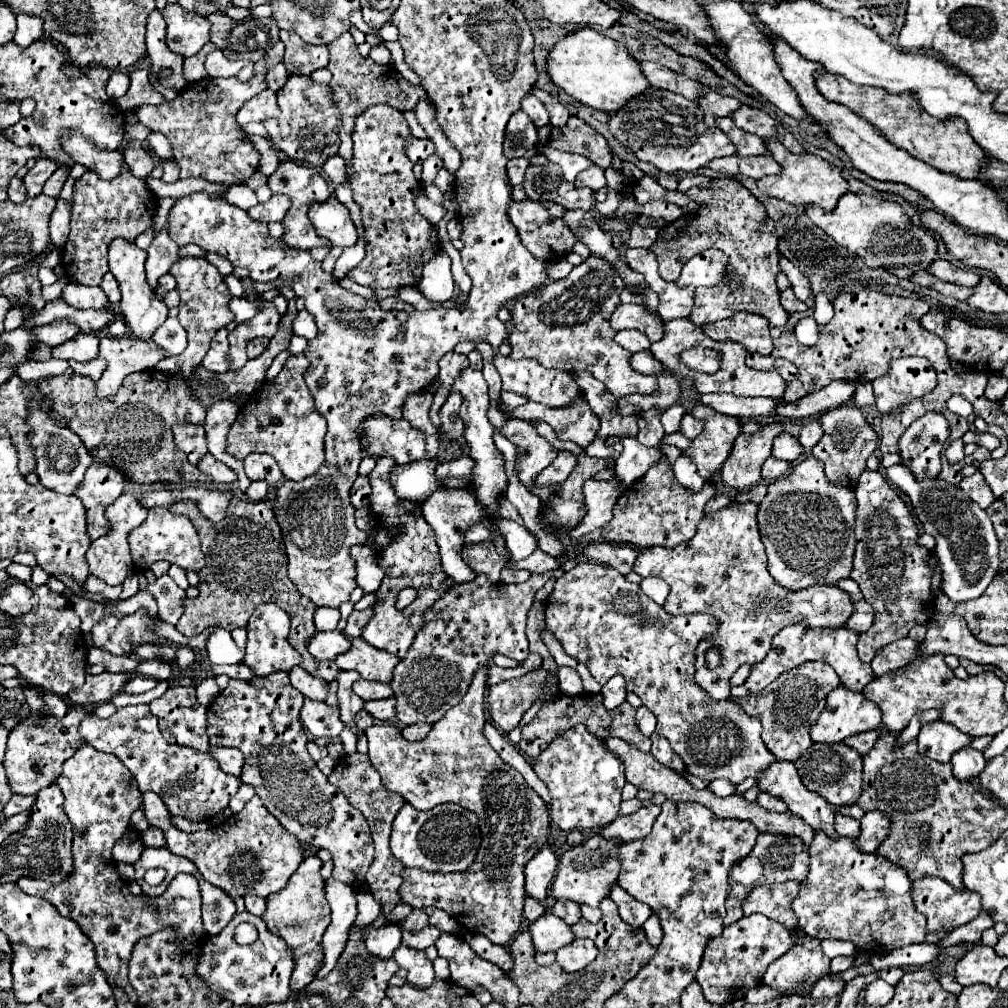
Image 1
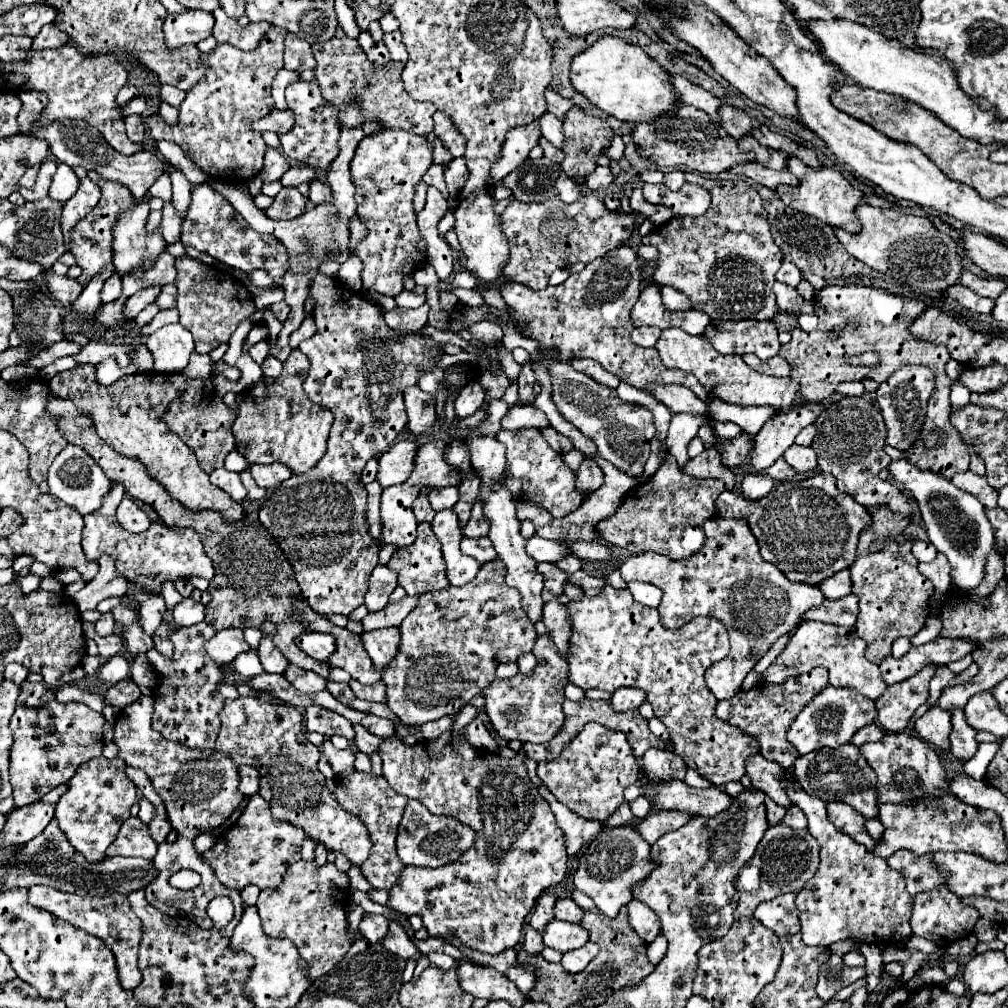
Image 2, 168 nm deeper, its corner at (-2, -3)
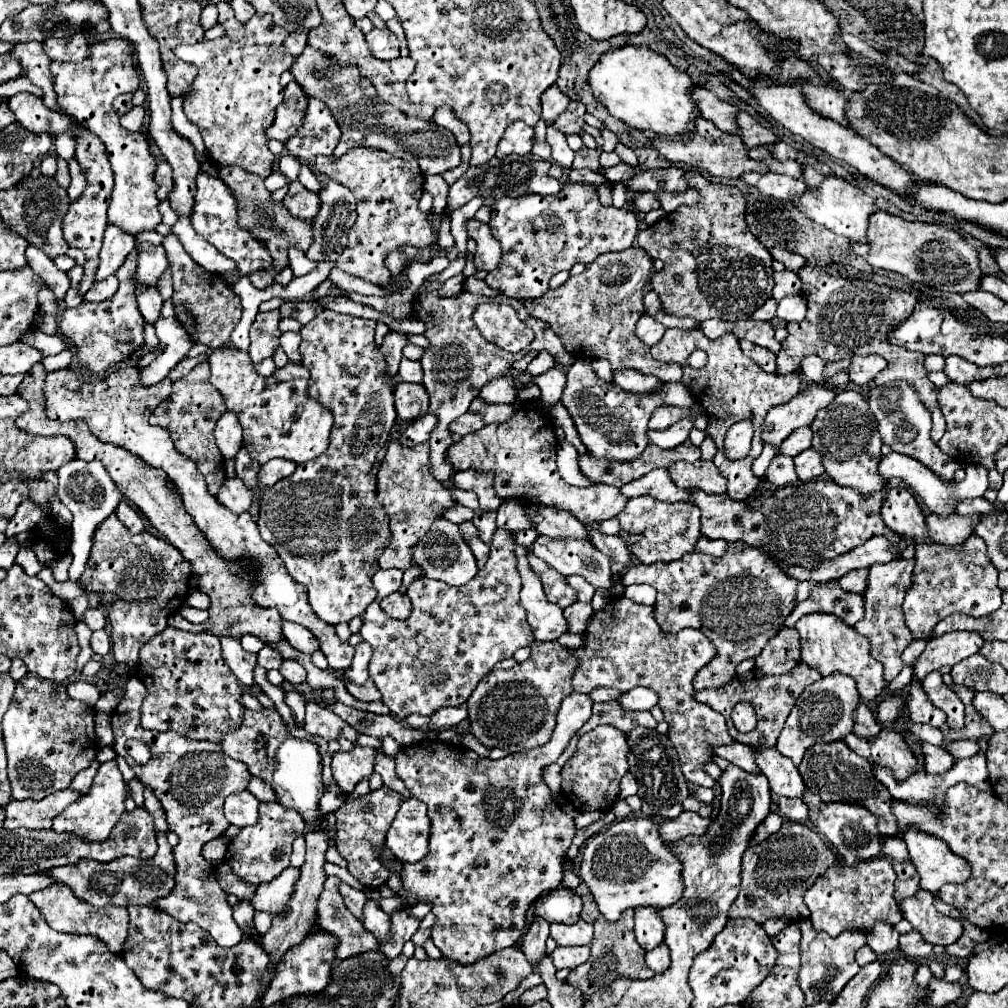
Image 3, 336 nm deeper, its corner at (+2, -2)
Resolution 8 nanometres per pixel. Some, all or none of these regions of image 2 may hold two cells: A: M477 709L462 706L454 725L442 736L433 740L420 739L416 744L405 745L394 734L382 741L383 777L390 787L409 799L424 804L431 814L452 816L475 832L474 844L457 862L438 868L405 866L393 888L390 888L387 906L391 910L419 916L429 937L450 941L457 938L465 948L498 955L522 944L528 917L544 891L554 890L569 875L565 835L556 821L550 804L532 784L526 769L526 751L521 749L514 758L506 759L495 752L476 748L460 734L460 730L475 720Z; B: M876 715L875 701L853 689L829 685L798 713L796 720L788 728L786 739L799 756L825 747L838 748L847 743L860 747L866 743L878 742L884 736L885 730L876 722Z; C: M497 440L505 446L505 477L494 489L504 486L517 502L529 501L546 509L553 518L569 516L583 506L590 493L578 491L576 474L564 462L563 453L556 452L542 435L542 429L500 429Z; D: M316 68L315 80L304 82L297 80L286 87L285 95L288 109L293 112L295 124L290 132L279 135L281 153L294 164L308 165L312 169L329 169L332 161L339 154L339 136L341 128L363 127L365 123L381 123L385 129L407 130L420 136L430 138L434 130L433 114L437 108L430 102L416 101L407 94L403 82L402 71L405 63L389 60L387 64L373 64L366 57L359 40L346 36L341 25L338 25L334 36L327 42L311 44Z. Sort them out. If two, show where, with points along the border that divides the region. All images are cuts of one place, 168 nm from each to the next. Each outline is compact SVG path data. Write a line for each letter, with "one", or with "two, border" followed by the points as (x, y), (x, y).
A: one
B: two, border (875, 722), (863, 725), (851, 737), (851, 742)
C: one
D: two, border (315, 80), (321, 95), (335, 112), (338, 124), (341, 127)

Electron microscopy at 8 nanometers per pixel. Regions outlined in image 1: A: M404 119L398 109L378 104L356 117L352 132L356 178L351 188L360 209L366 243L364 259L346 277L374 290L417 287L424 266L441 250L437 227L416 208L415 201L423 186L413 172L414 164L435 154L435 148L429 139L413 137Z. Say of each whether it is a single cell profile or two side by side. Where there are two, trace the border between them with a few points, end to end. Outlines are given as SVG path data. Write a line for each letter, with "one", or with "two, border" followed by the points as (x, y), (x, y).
A: two, border (410, 134), (405, 139), (403, 151), (413, 164)

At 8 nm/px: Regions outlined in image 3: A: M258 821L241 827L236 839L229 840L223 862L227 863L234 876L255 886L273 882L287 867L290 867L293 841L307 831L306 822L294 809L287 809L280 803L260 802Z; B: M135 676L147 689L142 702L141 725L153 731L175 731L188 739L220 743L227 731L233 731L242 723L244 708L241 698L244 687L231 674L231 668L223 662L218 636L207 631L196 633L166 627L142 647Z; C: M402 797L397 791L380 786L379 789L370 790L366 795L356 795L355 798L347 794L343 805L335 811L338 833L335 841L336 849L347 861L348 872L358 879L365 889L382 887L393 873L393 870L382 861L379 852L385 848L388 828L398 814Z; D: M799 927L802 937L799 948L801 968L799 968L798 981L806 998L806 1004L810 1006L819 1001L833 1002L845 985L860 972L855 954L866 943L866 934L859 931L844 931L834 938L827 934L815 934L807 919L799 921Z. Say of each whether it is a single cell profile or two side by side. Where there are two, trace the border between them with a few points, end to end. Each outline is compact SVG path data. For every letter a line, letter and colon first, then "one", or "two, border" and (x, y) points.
A: one
B: one
C: one
D: one

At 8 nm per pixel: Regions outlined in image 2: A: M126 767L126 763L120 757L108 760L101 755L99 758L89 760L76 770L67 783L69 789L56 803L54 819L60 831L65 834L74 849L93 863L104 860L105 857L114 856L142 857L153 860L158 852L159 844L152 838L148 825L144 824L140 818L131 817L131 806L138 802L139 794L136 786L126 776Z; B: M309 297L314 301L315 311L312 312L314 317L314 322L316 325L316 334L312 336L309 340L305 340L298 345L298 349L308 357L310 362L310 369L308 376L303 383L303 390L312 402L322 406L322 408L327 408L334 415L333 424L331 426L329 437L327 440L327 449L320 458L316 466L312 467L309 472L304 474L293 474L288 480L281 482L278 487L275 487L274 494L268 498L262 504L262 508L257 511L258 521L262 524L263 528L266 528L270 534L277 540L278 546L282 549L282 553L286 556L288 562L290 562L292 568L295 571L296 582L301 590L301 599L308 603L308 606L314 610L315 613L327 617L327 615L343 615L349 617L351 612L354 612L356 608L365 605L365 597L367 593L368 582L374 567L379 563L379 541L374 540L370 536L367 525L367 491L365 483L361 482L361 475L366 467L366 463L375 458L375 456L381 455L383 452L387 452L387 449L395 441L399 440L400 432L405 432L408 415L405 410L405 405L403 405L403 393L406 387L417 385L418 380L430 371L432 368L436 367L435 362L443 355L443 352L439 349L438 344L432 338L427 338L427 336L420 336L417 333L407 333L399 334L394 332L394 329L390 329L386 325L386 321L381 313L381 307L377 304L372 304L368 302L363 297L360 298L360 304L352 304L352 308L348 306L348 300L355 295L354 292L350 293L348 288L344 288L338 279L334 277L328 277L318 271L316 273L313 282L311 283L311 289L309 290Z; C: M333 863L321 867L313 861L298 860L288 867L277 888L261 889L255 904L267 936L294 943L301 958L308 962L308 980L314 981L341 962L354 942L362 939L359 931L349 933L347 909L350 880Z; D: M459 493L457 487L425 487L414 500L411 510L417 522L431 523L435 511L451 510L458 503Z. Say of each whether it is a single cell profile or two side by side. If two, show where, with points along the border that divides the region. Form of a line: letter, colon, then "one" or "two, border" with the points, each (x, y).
A: two, border (130, 817), (118, 828), (115, 839), (105, 851), (106, 856)
B: one
C: one
D: two, border (431, 487), (427, 498), (435, 510)

